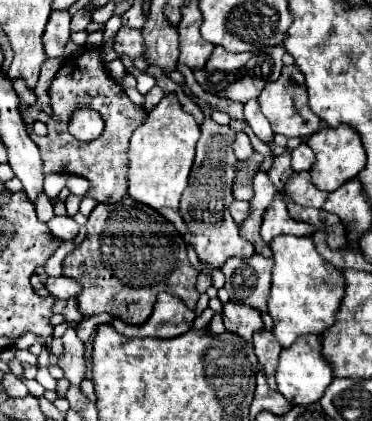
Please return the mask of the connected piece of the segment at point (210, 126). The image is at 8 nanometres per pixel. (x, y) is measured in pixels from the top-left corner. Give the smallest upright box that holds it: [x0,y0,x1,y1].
[179,118,255,268]

